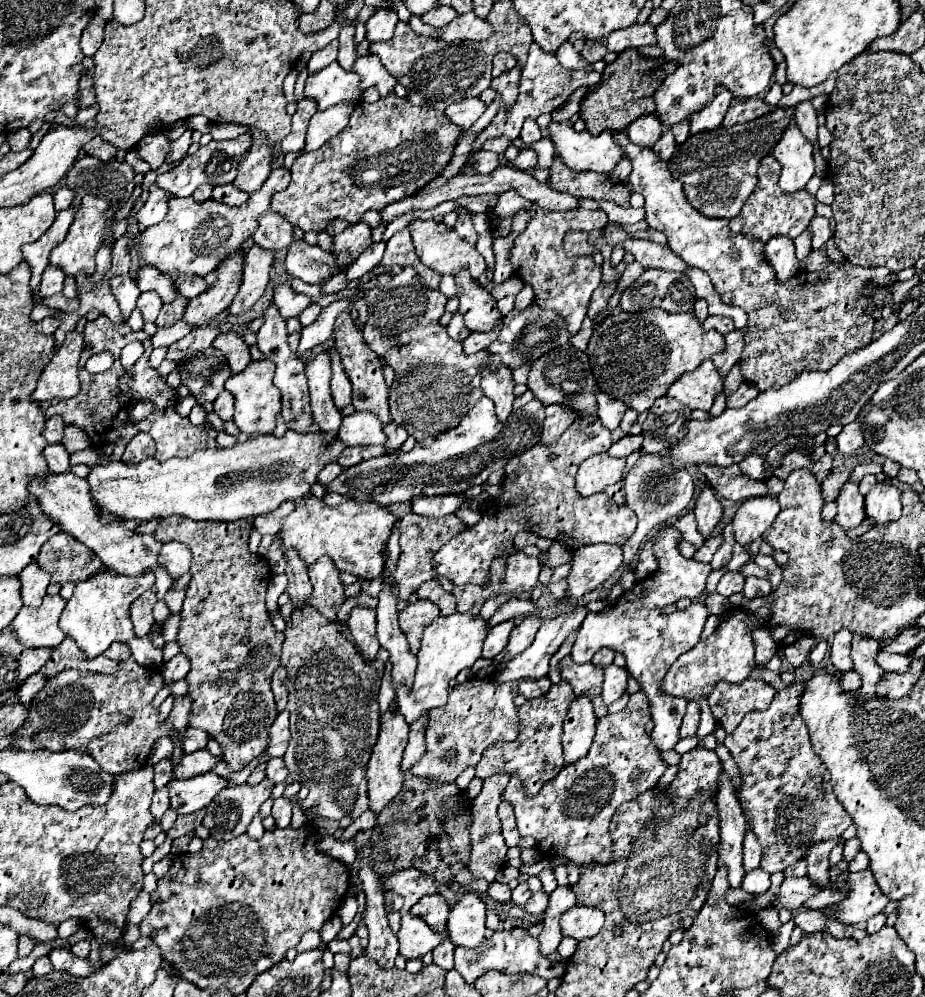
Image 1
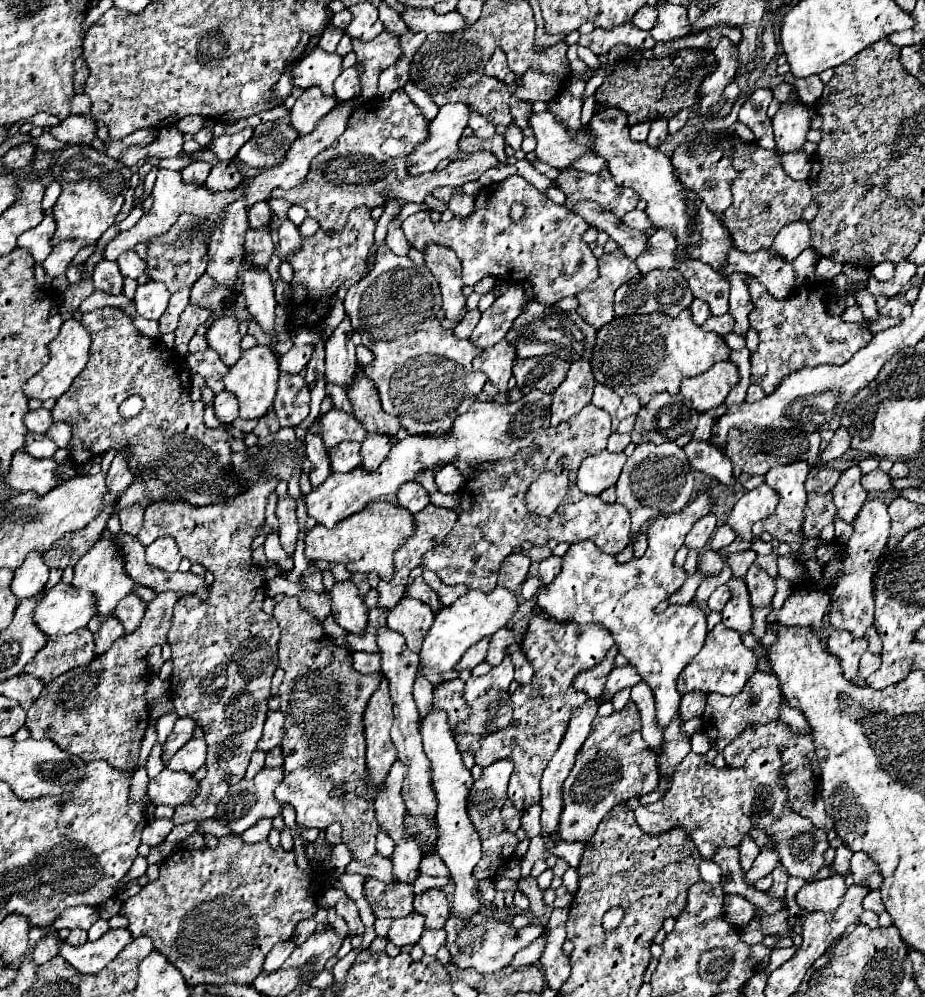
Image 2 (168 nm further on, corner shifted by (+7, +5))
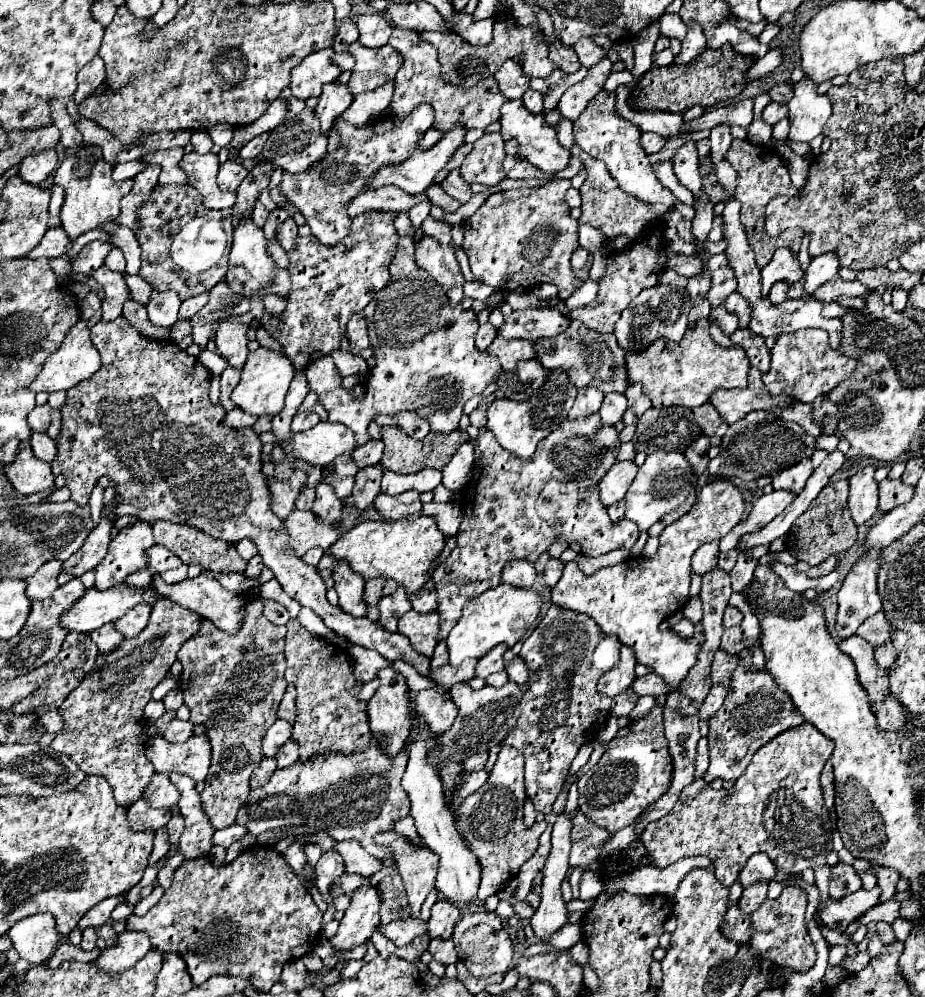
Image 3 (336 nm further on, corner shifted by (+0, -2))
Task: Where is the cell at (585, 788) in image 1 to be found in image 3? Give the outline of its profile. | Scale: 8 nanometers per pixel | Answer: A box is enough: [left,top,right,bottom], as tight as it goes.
[578,706,672,834]

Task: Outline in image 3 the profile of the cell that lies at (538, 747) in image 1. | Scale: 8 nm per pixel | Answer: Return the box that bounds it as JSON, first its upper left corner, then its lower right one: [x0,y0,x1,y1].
[504,606,620,814]

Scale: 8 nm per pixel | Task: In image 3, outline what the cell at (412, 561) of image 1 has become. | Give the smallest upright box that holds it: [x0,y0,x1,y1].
[378,586,412,632]

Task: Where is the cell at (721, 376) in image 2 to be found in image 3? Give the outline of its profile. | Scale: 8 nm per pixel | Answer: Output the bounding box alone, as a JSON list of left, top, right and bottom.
[708,368,792,424]

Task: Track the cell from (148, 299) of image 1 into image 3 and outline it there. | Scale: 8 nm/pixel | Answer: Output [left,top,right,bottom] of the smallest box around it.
[146,292,180,328]

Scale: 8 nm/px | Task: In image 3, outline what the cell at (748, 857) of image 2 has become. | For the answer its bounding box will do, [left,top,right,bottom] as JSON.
[740,854,774,886]

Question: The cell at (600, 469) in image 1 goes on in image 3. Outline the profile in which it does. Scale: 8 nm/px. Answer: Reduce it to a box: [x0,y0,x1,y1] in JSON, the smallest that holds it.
[598,462,638,506]

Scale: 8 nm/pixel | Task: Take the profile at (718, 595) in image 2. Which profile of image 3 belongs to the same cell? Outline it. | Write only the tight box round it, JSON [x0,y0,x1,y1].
[724,606,742,628]

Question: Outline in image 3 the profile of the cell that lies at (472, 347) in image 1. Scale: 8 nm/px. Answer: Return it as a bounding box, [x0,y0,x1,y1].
[498,310,568,340]

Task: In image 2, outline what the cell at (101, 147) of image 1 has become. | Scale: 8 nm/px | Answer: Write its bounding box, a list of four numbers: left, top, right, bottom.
[51,115,97,145]

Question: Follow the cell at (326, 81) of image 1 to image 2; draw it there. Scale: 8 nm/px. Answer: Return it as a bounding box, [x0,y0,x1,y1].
[291,47,343,95]

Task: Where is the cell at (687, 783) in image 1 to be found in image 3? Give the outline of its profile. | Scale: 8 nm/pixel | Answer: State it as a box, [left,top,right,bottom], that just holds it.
[640,722,834,886]

